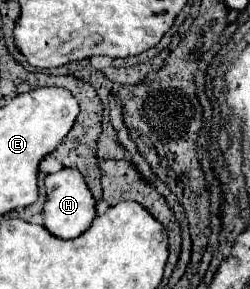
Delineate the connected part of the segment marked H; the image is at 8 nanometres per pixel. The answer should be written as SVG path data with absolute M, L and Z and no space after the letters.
M64 168L56 174L48 174L46 192L48 192L48 200L44 204L44 226L58 238L64 238L64 240L78 238L96 220L96 216L98 216L96 200L88 188L88 182L76 168Z

